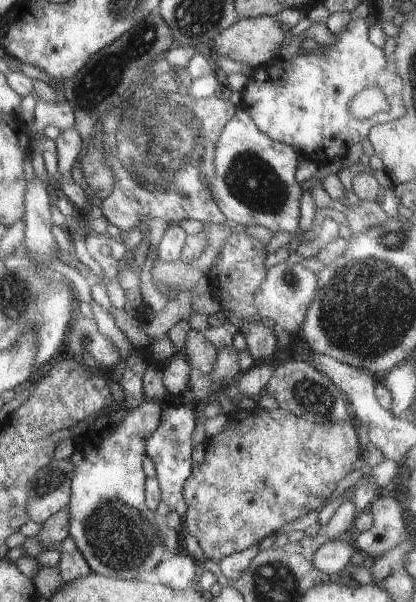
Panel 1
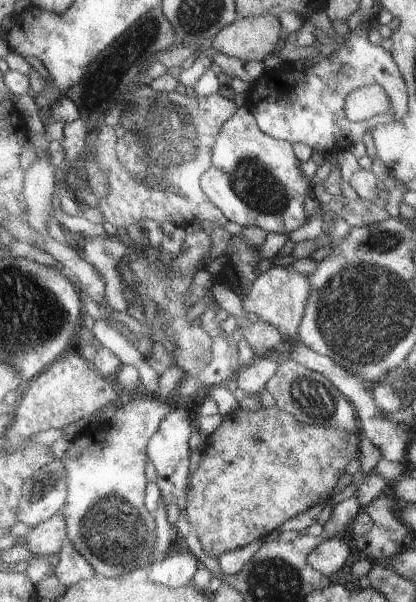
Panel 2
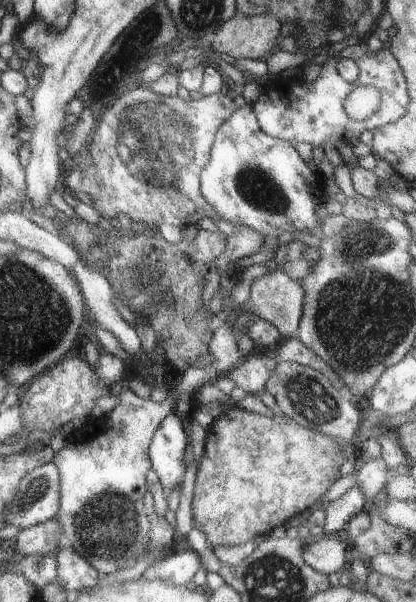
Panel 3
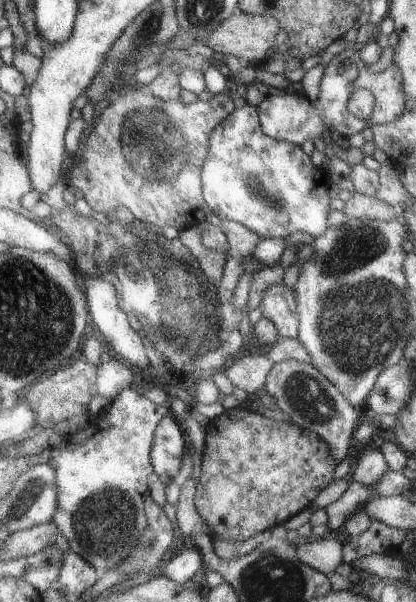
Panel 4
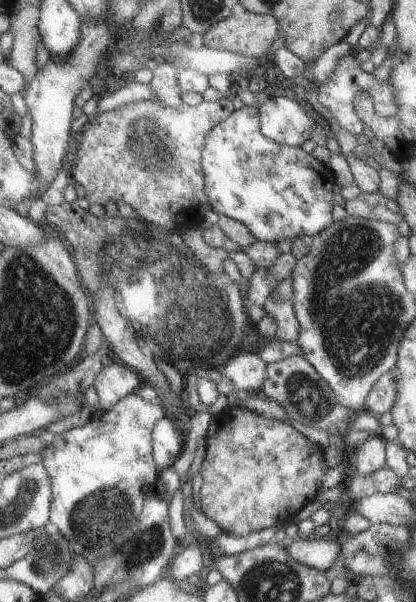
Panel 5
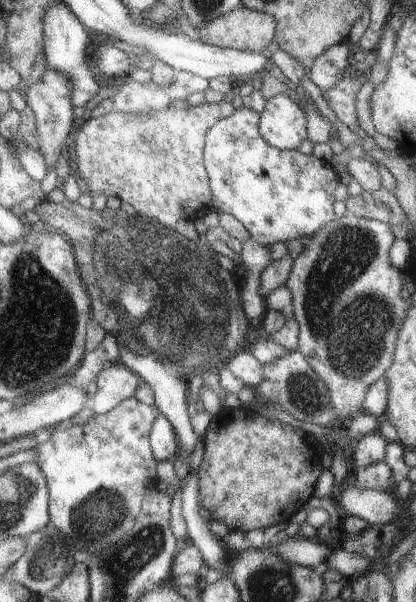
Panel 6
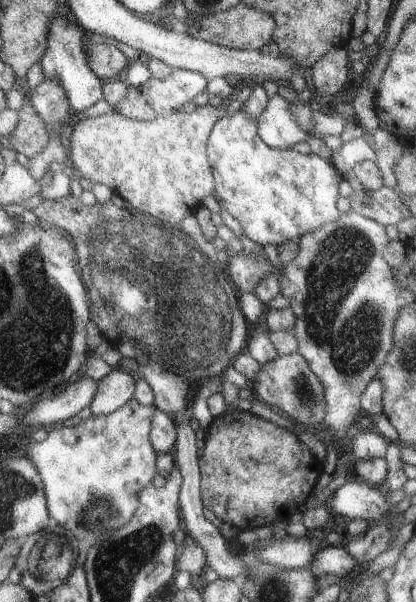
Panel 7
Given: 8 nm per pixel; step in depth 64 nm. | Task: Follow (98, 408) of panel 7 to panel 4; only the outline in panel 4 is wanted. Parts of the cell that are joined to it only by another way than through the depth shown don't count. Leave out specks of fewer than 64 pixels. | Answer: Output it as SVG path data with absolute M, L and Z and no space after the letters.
M104 355L96 365L97 372L94 382L96 394L109 403L121 390L129 388L138 378L131 368L123 364L123 361L120 362L116 356L113 358Z

